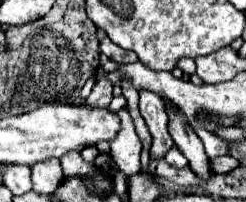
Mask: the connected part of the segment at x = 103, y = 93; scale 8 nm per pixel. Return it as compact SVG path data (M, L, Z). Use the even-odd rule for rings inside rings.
M99 73L99 83L93 87L91 95L85 99L85 107L97 107L97 109L109 107L111 99L113 99L111 89L113 89L113 85L109 81L101 79L101 73Z

